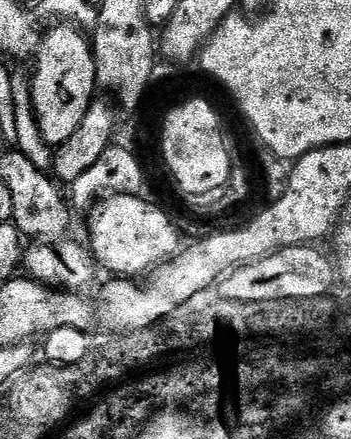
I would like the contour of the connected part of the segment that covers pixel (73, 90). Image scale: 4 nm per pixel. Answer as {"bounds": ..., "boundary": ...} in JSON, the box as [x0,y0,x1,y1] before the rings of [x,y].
{"bounds":[32,25,96,145],"boundary":[[[56,25],[42,39],[32,74],[33,109],[43,141],[57,145],[68,141],[88,113],[95,98],[96,65],[91,40],[77,26]]]}

